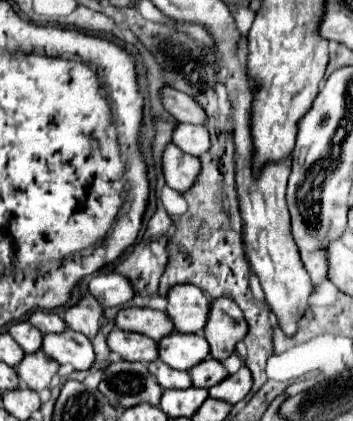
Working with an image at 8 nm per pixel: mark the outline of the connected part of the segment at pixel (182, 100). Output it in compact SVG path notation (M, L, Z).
M172 86L160 88L162 106L178 120L188 124L204 124L204 110L184 92L174 90Z

